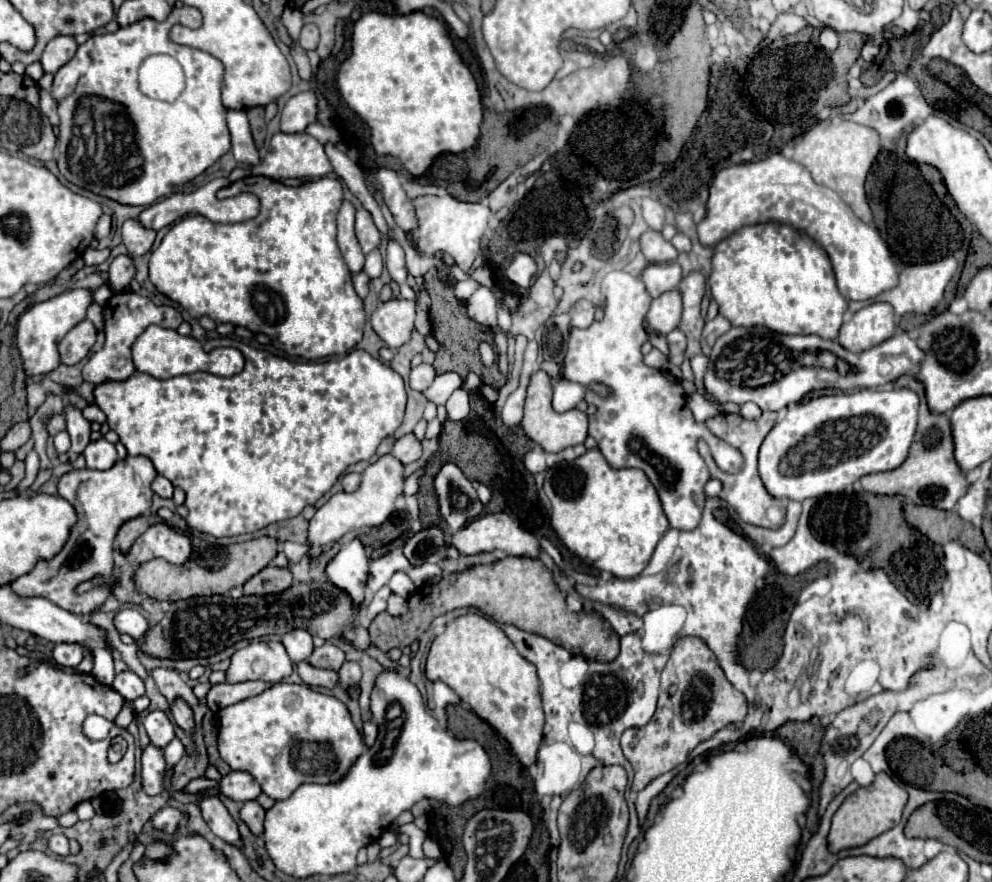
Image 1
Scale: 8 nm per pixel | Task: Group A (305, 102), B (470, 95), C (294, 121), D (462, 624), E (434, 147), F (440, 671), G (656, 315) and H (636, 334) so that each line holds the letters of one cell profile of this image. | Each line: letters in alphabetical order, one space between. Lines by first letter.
A C
B E
D F
G
H

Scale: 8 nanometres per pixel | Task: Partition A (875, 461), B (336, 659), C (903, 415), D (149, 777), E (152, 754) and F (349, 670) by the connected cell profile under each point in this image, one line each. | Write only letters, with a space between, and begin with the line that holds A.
A C
B
D E
F

